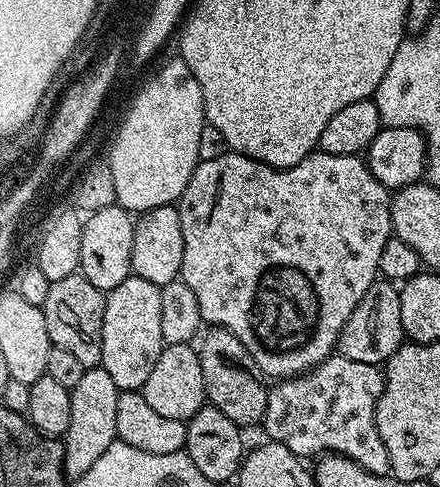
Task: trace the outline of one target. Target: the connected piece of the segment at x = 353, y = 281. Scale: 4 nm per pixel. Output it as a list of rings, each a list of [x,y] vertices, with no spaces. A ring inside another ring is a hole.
[[[313,152],[305,160],[284,170],[278,170],[244,154],[222,153],[215,154],[212,158],[204,157],[200,161],[177,203],[181,220],[181,236],[183,237],[183,255],[179,269],[181,281],[189,284],[193,296],[197,296],[197,308],[201,308],[204,323],[210,324],[212,327],[223,327],[237,337],[268,379],[282,380],[293,378],[297,374],[305,374],[336,353],[339,333],[345,320],[349,320],[353,308],[357,308],[357,304],[363,299],[365,292],[369,292],[369,288],[377,281],[381,252],[385,252],[385,244],[393,237],[391,229],[392,195],[386,186],[380,184],[377,176],[373,176],[366,161],[358,154],[333,156]]]

